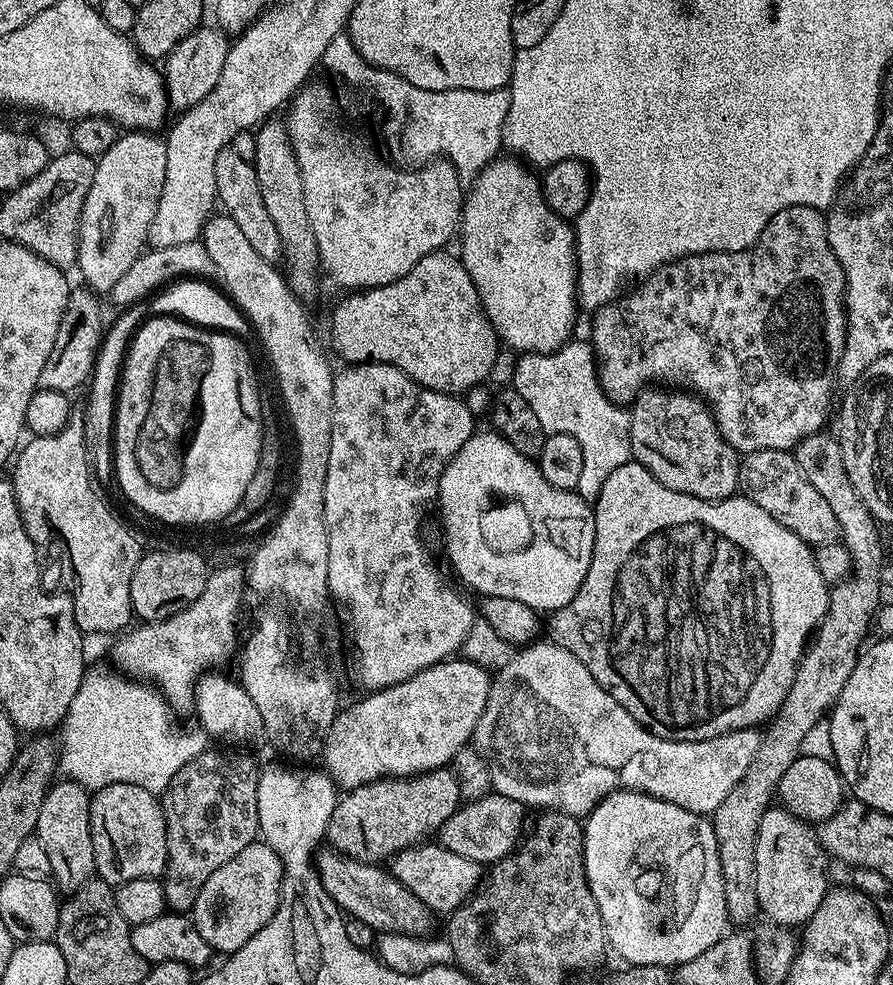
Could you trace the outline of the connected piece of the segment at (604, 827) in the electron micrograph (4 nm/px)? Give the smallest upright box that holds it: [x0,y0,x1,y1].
[582,790,730,966]

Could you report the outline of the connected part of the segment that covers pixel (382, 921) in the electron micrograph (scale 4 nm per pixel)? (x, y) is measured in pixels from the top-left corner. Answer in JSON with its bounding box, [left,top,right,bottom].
[314,850,433,935]

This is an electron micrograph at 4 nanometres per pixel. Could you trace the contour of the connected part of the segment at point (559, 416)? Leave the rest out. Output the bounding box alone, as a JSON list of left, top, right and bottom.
[511,341,632,493]

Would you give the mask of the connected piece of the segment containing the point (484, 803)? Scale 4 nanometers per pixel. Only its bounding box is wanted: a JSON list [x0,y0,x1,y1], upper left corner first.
[439,794,525,866]

